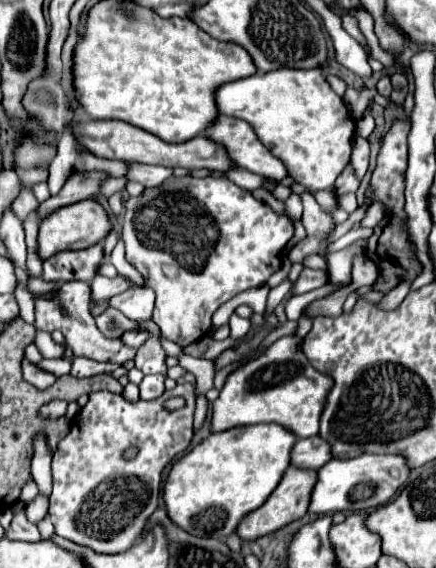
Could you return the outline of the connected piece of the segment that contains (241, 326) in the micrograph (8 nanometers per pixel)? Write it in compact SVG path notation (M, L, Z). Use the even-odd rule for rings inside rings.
M233 313L229 319L230 336L234 339L239 339L247 333L250 326L249 319L239 317L236 313Z

